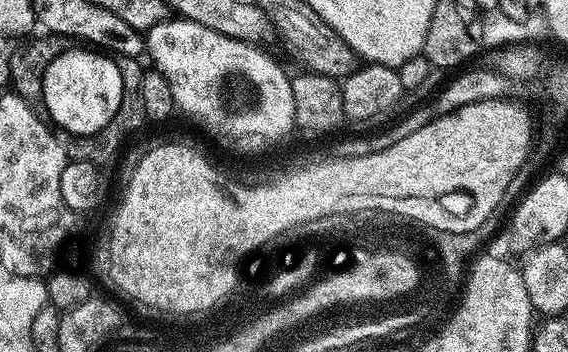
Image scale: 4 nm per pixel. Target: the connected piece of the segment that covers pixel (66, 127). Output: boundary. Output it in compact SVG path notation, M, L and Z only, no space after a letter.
M73 46L60 52L55 62L47 66L43 78L39 81L39 88L42 98L45 99L45 108L49 111L48 119L58 129L61 127L61 130L70 136L95 136L99 130L103 130L103 126L107 126L107 122L111 122L111 118L115 118L119 102L123 102L125 80L119 74L119 66L112 55L101 50L90 50L85 46Z

